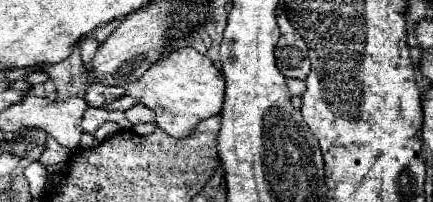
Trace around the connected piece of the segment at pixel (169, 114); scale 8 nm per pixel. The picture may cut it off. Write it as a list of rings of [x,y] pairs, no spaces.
[[[180,48],[156,62],[142,78],[126,86],[106,86],[96,80],[86,90],[86,102],[104,110],[128,110],[134,104],[144,102],[156,112],[158,126],[170,136],[184,138],[190,134],[196,122],[206,116],[218,114],[224,100],[224,76],[212,64],[212,60],[194,48]]]

